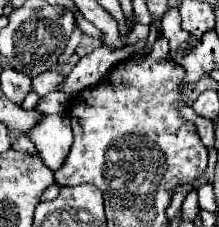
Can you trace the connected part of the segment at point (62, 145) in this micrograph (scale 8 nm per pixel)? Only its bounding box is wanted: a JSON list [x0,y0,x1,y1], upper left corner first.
[30,115,72,171]

